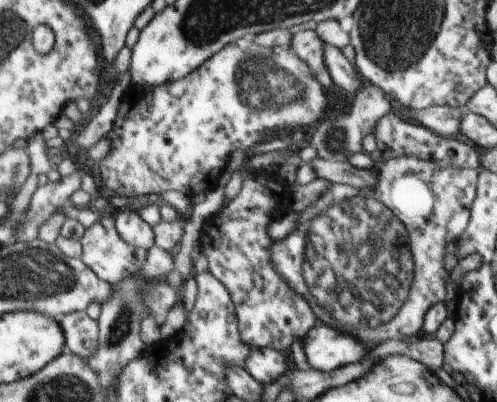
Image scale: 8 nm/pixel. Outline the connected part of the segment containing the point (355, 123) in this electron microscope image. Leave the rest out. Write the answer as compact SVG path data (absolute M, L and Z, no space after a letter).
M366 81L364 88L358 92L355 105L352 107L349 115L343 121L328 120L318 126L317 131L312 139L312 144L318 150L318 156L330 160L330 162L348 161L348 157L356 153L364 153L362 140L366 135L375 134L376 122L392 112L393 103L386 98L385 92L381 91L376 85L372 85L370 81Z

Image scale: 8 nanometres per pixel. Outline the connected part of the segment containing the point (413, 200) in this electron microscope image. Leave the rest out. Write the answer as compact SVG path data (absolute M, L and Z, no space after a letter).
M375 154L373 160L373 168L378 174L376 189L359 191L354 186L332 183L330 190L323 194L314 206L310 206L302 212L298 228L274 244L274 268L290 280L290 286L294 286L294 290L298 290L300 294L306 296L306 300L312 306L318 320L321 318L322 324L331 325L333 328L340 326L342 329L346 329L347 333L354 333L358 336L358 340L364 342L368 348L374 348L386 341L408 341L418 336L418 330L422 328L422 318L425 318L425 314L430 308L445 300L446 280L448 280L448 268L444 268L446 246L448 246L448 242L456 243L458 237L468 228L472 218L472 208L477 198L478 182L480 181L479 170L446 167L437 162L420 160L416 156L398 156L398 158L384 162L378 154Z

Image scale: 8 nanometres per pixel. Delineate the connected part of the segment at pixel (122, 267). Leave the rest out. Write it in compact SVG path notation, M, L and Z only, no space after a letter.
M102 217L92 225L80 241L83 245L82 259L92 270L106 281L118 283L140 272L148 261L149 251L132 246L122 238L117 226L117 218Z

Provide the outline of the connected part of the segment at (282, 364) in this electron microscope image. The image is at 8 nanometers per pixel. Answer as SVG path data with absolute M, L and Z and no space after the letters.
M252 347L252 356L248 358L245 369L264 385L272 384L278 382L282 376L286 376L289 360L281 350Z

